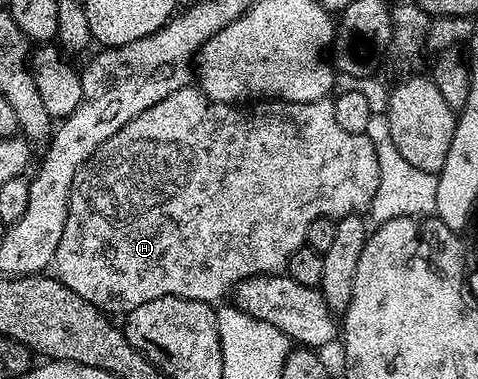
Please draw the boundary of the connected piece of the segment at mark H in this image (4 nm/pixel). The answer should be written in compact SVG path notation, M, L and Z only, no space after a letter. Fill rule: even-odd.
M195 87L173 91L165 99L137 115L117 135L101 143L98 151L75 172L71 184L71 194L67 204L65 231L61 231L61 243L57 243L53 262L54 276L69 291L81 295L93 307L103 310L108 315L126 315L141 303L149 299L162 297L184 297L194 301L216 303L223 296L230 294L234 286L247 277L256 277L262 273L272 275L286 270L287 260L293 251L307 243L309 223L322 217L348 217L351 213L362 214L370 210L371 201L377 194L378 161L377 151L365 133L344 131L333 115L333 100L322 101L272 101L260 100L250 107L240 107L226 101L213 101Z

